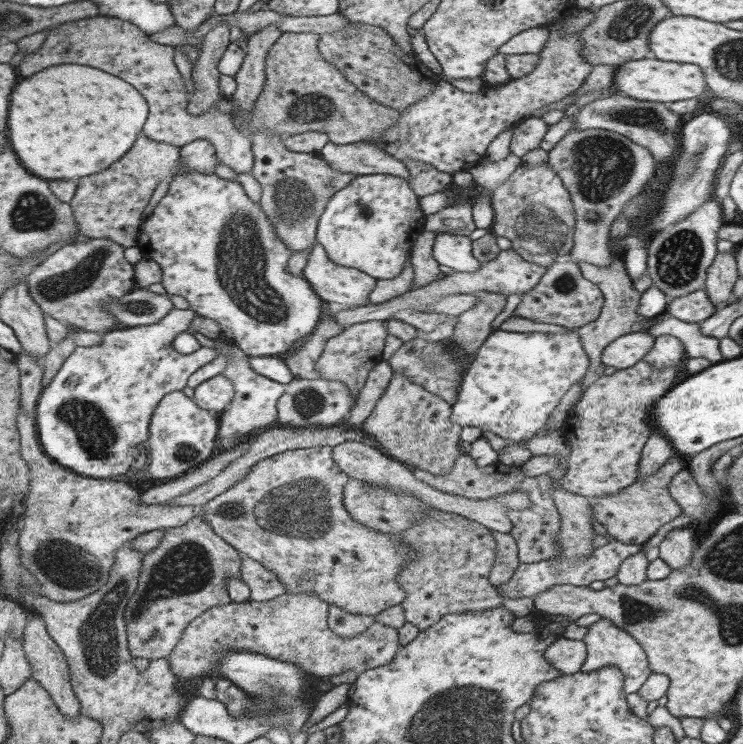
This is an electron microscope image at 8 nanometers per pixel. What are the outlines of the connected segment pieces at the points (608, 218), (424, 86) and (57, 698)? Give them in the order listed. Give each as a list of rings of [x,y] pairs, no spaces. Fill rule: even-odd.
[[[569,129],[567,134],[548,150],[547,165],[561,179],[561,184],[567,189],[570,196],[573,216],[576,222],[573,224],[572,247],[569,255],[573,263],[589,262],[593,266],[609,266],[613,262],[613,252],[608,246],[608,230],[611,221],[621,212],[625,203],[640,193],[645,183],[653,176],[657,162],[649,154],[647,148],[634,144],[628,138],[603,129]]]
[[[350,21],[347,29],[333,33],[321,33],[317,50],[327,62],[331,62],[348,82],[361,90],[361,94],[403,112],[407,106],[419,102],[425,94],[440,82],[440,78],[429,70],[415,54],[403,52],[393,43],[391,35],[381,27]]]
[[[27,614],[28,620],[24,626],[22,636],[22,652],[25,655],[25,659],[27,659],[27,663],[29,663],[30,678],[35,679],[45,689],[45,692],[49,693],[49,696],[53,698],[53,702],[62,716],[72,720],[72,718],[80,716],[79,701],[77,701],[77,697],[75,697],[75,693],[73,693],[69,684],[69,673],[65,656],[63,656],[61,649],[47,634],[39,614]]]

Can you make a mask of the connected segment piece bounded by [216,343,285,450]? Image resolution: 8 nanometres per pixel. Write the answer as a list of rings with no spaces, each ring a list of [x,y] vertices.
[[[221,343],[220,354],[226,357],[229,362],[228,366],[223,369],[222,374],[231,381],[233,385],[233,398],[229,404],[217,415],[218,426],[216,433],[216,449],[225,450],[241,442],[243,438],[259,434],[268,427],[278,425],[276,402],[277,399],[285,392],[285,387],[259,373],[253,372],[249,367],[248,356],[242,353],[237,346]]]

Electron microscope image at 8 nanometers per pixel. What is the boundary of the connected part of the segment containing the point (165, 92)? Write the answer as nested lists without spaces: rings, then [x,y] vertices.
[[[97,14],[50,29],[43,46],[39,46],[35,54],[31,52],[23,56],[15,70],[19,68],[21,76],[31,76],[43,68],[57,64],[81,64],[99,68],[113,76],[123,74],[117,78],[125,80],[141,93],[148,106],[140,134],[175,147],[185,146],[193,140],[205,139],[214,146],[215,157],[221,164],[227,165],[236,173],[249,173],[253,164],[250,139],[236,130],[232,122],[233,116],[213,107],[215,103],[199,115],[193,116],[186,111],[187,92],[183,88],[181,74],[173,64],[173,51],[172,46],[150,41],[149,35],[130,22]]]

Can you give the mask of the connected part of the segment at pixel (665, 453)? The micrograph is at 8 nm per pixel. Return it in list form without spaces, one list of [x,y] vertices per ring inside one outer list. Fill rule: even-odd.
[[[651,430],[650,436],[645,441],[641,450],[641,458],[637,462],[637,481],[643,481],[645,477],[649,477],[653,471],[661,467],[665,460],[675,457],[673,447],[669,445],[660,432]]]

